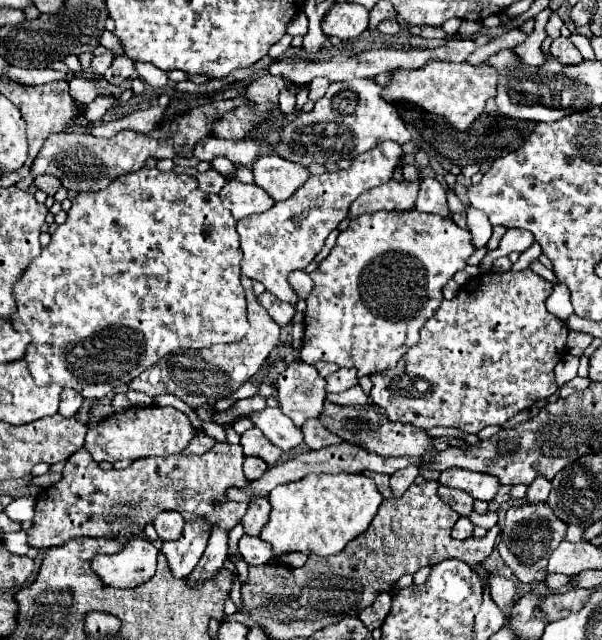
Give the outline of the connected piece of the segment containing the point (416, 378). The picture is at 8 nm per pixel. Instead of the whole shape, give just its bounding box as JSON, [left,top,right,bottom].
[371,268,569,434]

